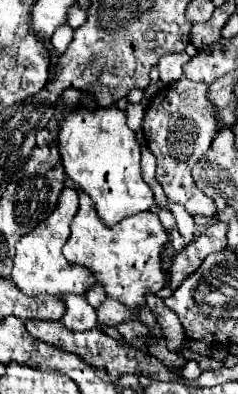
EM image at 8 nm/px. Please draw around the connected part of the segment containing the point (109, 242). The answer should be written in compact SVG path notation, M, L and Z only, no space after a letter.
M66 181L66 187L78 191L80 207L70 225L72 233L64 245L64 257L70 263L88 267L94 273L94 277L100 281L100 285L106 289L108 297L118 299L124 305L138 311L138 307L146 305L144 297L148 291L156 293L160 287L166 285L166 271L160 259L168 243L168 233L164 225L160 223L158 215L150 211L142 211L110 227L98 217L92 199L74 181Z

